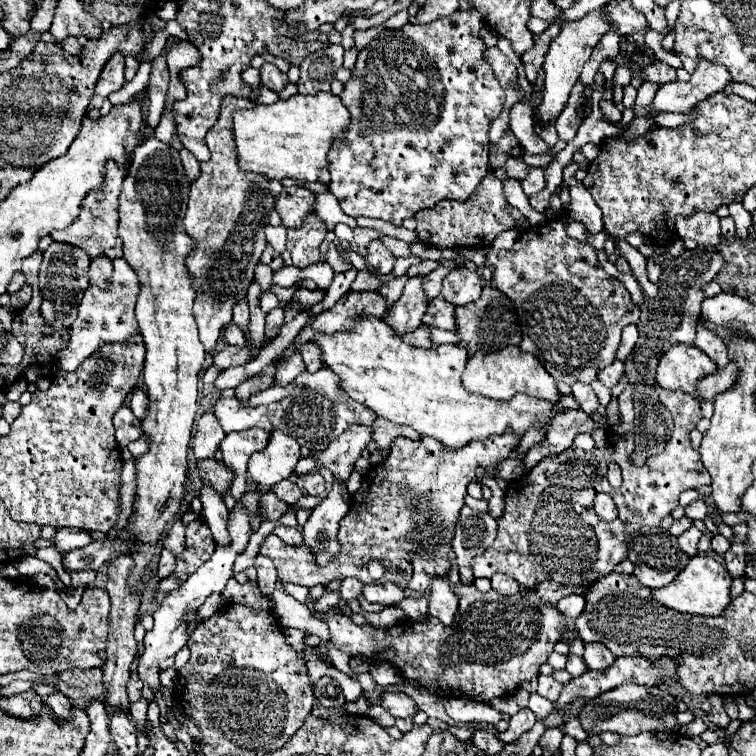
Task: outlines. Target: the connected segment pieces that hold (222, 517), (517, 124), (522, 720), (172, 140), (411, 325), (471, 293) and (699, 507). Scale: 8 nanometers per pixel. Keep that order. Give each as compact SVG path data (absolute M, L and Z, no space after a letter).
M201 488L201 504L203 504L203 518L213 534L213 540L215 544L229 544L231 542L231 536L229 536L229 530L227 530L227 520L229 520L229 514L227 514L227 508L225 508L225 502L221 496L217 496L217 492L213 492L213 488Z
M517 102L513 108L511 108L511 114L509 114L509 128L511 128L511 132L515 132L515 136L517 136L517 140L519 140L519 144L527 150L527 152L531 152L531 154L545 154L545 152L551 152L553 156L557 156L559 154L559 150L563 148L563 146L555 146L555 148L551 148L551 146L547 146L537 134L535 134L535 130L533 130L533 104L535 102Z
M521 708L515 716L511 716L509 720L509 728L505 732L499 732L497 738L503 742L503 744L511 744L515 742L523 732L531 730L535 724L535 714L529 710L529 708Z
M167 112L161 116L161 122L159 126L155 128L155 138L173 146L175 150L181 150L181 142L179 142L179 136L177 136L177 130L175 130L175 124L173 124L173 112Z
M413 276L407 280L401 298L389 308L389 312L383 316L383 320L399 334L405 332L413 332L417 330L423 322L423 314L427 308L427 300L425 300L425 292L421 288L421 276Z
M459 266L443 278L441 296L445 296L445 300L451 304L461 306L475 302L481 296L481 290L483 290L481 276L477 272L467 270L465 266Z
M703 496L693 500L689 506L685 506L685 516L691 520L703 520L707 516L707 502Z

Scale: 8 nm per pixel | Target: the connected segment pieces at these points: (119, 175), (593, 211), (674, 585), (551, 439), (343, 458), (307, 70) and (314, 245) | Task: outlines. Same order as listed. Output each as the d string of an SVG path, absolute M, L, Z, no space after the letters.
M131 156L127 160L127 166L117 166L115 160L107 160L105 166L105 184L101 188L93 188L89 190L89 194L85 196L85 200L81 202L81 210L77 220L73 220L73 224L61 232L53 232L51 238L55 242L63 242L63 244L71 244L77 246L81 250L87 252L87 256L93 260L97 256L107 256L111 260L121 258L121 236L117 232L119 226L119 194L123 190L123 178L127 176L127 170L131 166Z
M571 160L569 166L563 168L563 180L565 180L565 184L569 184L569 192L571 192L567 220L579 220L587 226L589 232L599 232L599 230L603 230L601 210L597 208L597 204L589 196L589 192L583 188L583 182L577 180L577 176L575 176L577 170L579 170L579 164L575 160Z
M693 556L689 564L677 574L677 578L661 590L653 590L655 598L667 608L687 612L687 614L703 614L703 616L719 616L731 604L731 576L723 564L719 564L711 556Z
M567 410L563 414L557 414L551 420L545 444L533 446L527 452L527 456L523 460L525 466L531 470L541 458L547 458L551 454L561 454L561 452L569 450L571 444L573 444L573 438L577 434L581 434L581 432L591 434L595 428L597 428L597 424L583 410Z
M351 424L341 434L341 438L337 438L333 444L329 444L329 448L325 452L303 456L295 466L295 474L297 476L307 474L317 464L321 464L321 466L329 468L335 476L341 476L341 480L347 480L351 470L353 470L353 462L365 450L367 442L371 440L371 434L373 434L371 426Z
M329 46L321 52L307 56L301 64L301 78L297 90L301 94L327 92L333 80L333 72L343 64L343 46Z
M307 214L301 228L287 230L287 250L293 256L293 266L305 268L319 262L319 246L327 234L327 226L317 214Z

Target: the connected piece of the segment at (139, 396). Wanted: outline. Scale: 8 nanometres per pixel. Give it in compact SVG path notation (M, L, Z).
M135 388L135 390L133 390L133 396L131 396L131 410L133 410L133 414L135 414L139 420L145 418L147 406L149 406L147 394L145 394L141 388Z

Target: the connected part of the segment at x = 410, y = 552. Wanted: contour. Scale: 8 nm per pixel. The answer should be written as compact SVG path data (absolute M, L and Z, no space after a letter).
M507 428L505 434L489 436L487 440L471 440L459 450L447 448L427 436L421 440L395 438L389 458L373 466L363 476L363 486L353 494L349 514L343 518L343 524L337 532L341 548L327 568L315 566L309 546L289 546L273 534L265 538L261 554L275 562L279 580L307 588L349 576L355 576L363 584L371 584L375 580L369 576L367 564L377 560L385 568L385 574L379 582L391 580L401 590L407 590L409 580L405 578L411 574L411 560L415 554L423 558L455 558L455 552L451 550L451 538L459 510L463 508L463 500L467 496L469 482L481 482L477 468L483 468L487 476L495 478L497 464L503 462L517 446L519 438L511 428Z

